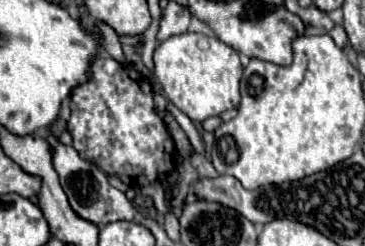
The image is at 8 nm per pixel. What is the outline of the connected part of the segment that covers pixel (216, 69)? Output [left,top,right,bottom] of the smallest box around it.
[153,32,241,122]

